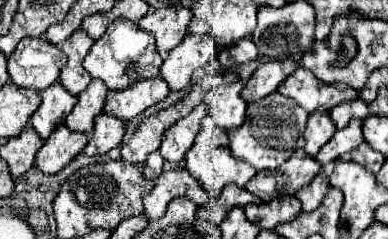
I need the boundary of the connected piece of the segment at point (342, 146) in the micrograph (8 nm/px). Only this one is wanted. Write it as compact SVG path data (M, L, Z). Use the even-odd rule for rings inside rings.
M351 119L349 125L345 129L339 129L333 139L329 143L325 143L321 147L321 151L317 153L317 161L321 165L335 161L339 155L353 151L355 147L359 147L363 143L363 133L361 133L361 119Z

